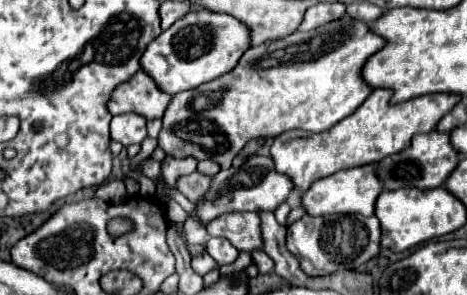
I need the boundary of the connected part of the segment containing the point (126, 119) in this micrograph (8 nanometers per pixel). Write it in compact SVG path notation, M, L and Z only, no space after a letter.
M123 113L113 117L111 121L111 139L119 141L123 147L129 147L133 143L143 143L147 137L147 127L143 115L135 113Z

